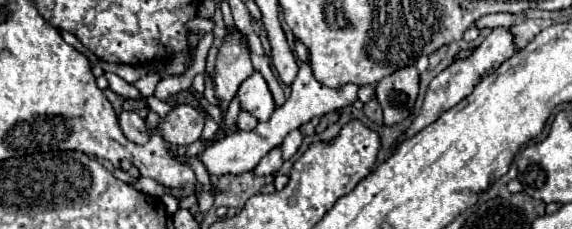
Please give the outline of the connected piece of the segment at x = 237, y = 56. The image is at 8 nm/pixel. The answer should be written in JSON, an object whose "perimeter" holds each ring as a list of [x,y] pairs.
{"perimeter":[[[236,31],[230,37],[224,37],[224,43],[216,59],[216,97],[222,101],[222,113],[228,109],[232,97],[246,77],[254,73],[250,63],[248,49],[242,43],[242,35]]]}

